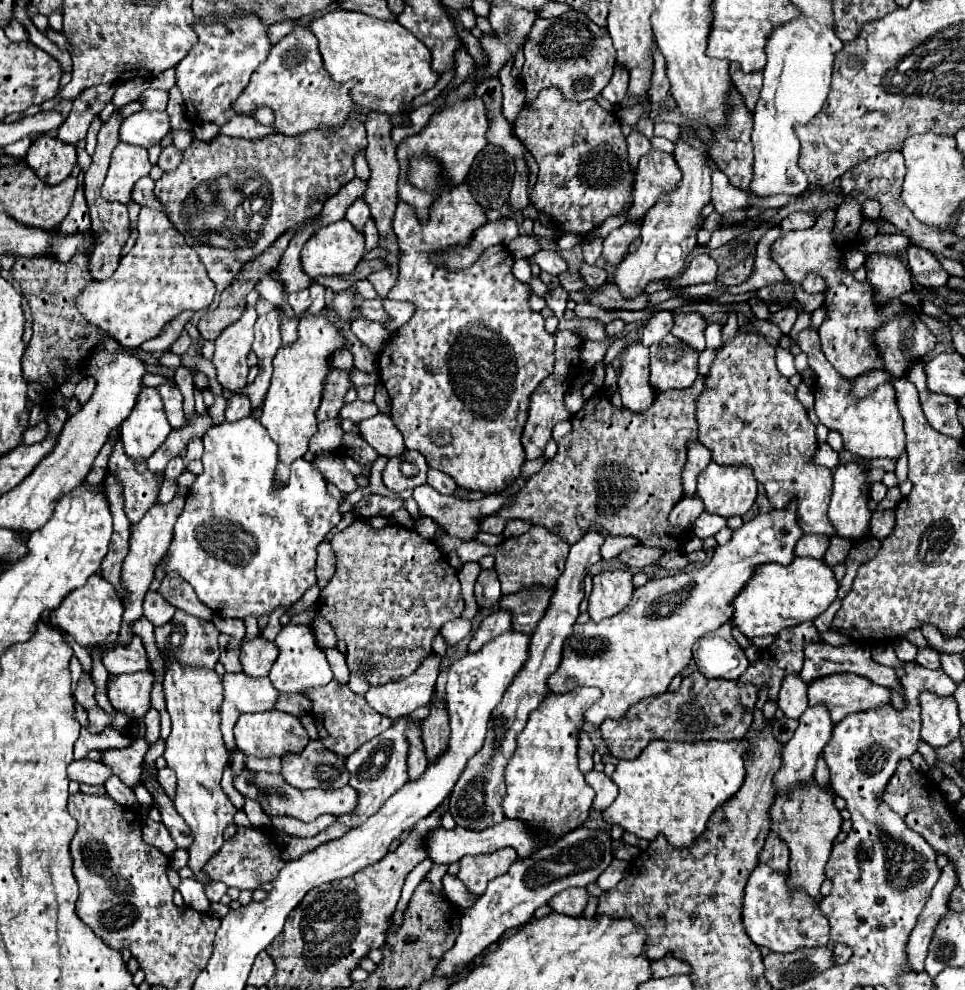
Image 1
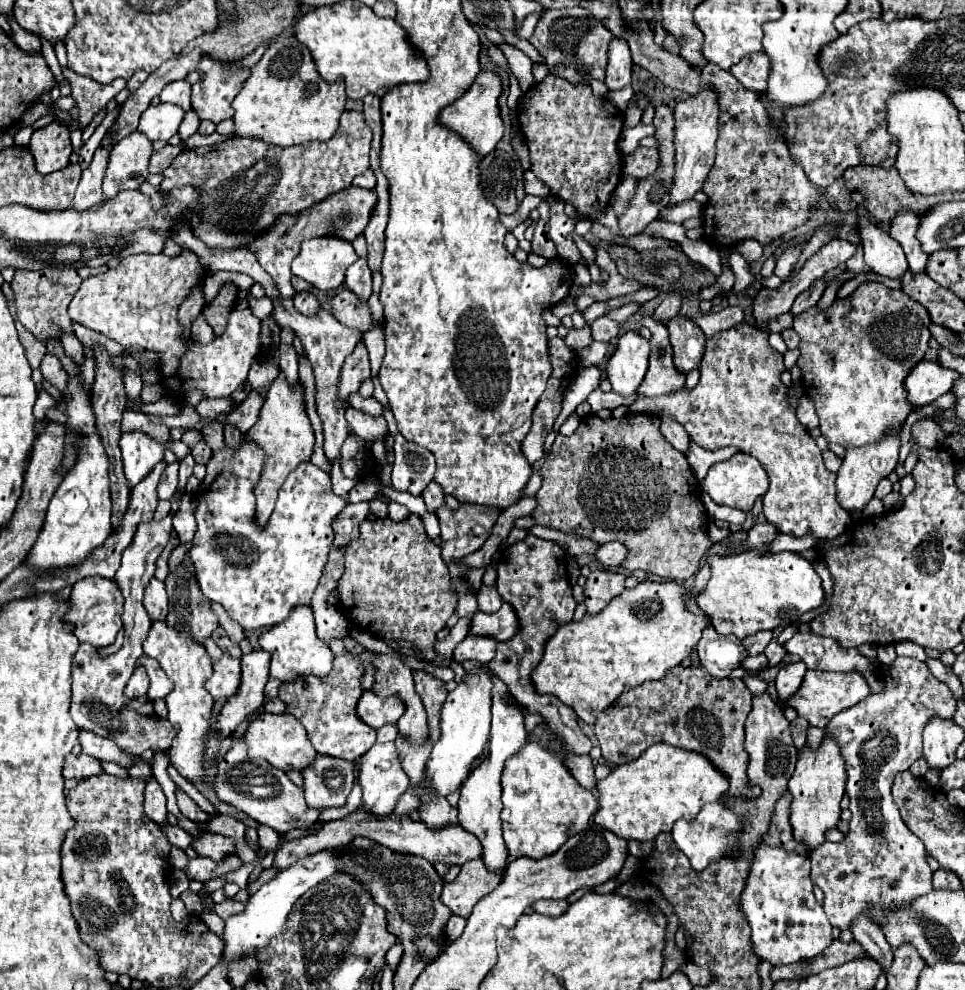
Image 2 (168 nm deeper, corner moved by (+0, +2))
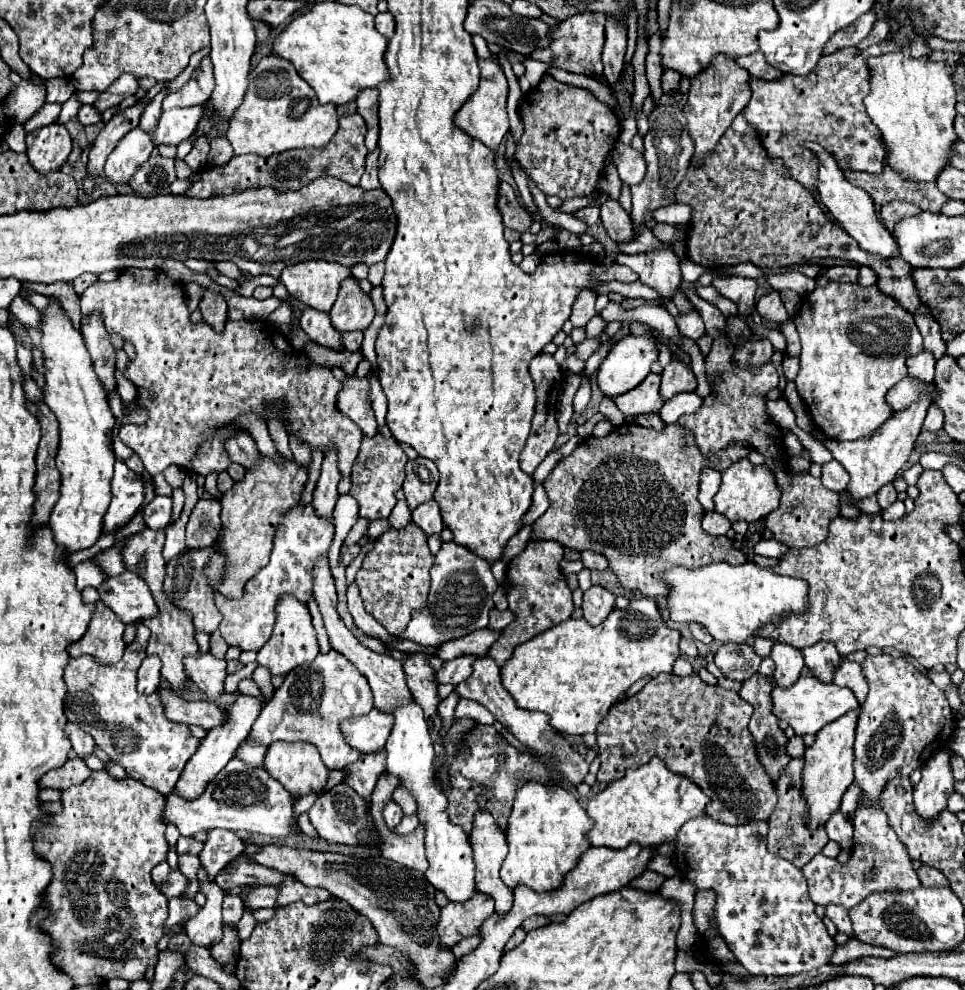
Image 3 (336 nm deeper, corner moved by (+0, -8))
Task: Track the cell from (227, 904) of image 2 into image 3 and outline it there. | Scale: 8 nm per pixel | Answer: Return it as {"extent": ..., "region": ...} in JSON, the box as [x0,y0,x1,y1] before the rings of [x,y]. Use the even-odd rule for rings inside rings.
{"extent":[210,924,240,964],"region":[[[224,924],[224,936],[222,936],[222,940],[220,940],[210,952],[212,952],[212,956],[214,956],[220,964],[238,960],[238,954],[240,954],[240,938],[238,938],[238,930],[236,930],[234,926]]]}

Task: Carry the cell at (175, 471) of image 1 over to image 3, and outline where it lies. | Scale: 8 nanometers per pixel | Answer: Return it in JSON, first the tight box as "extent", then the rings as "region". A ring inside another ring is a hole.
{"extent":[144,496,172,528],"region":[[[154,496],[154,500],[144,508],[144,522],[148,528],[166,528],[172,516],[172,498]]]}

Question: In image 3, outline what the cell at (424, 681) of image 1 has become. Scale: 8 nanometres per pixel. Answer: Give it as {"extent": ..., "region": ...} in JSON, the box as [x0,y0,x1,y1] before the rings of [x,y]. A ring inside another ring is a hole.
{"extent":[342,710,394,754],"region":[[[370,710],[364,716],[358,718],[348,718],[342,724],[342,732],[348,740],[348,744],[352,744],[352,748],[368,754],[368,752],[376,752],[380,748],[384,748],[390,732],[394,726],[394,716],[392,714],[384,714],[380,710]]]}

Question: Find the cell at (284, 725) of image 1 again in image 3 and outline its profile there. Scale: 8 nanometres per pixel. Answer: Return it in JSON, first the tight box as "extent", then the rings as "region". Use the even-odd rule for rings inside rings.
{"extent":[262,740,328,796],"region":[[[276,740],[268,746],[262,764],[292,796],[322,790],[328,778],[328,768],[324,768],[320,754],[308,742]]]}

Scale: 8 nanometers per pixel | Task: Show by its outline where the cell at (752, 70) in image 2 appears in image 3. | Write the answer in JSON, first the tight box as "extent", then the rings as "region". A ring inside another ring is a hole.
{"extent":[736,50,782,80],"region":[[[758,50],[752,56],[744,56],[744,58],[736,58],[736,62],[746,68],[750,72],[750,76],[760,78],[760,80],[778,80],[782,76],[780,70],[776,70],[772,64],[766,62],[764,54]]]}

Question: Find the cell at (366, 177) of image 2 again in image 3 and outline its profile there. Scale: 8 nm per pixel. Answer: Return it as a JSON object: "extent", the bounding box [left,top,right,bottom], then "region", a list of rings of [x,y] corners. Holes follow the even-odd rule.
{"extent":[360,150,380,190],"region":[[[378,150],[368,154],[368,158],[366,158],[366,170],[362,174],[360,184],[362,184],[362,190],[380,188],[380,182],[378,182]]]}

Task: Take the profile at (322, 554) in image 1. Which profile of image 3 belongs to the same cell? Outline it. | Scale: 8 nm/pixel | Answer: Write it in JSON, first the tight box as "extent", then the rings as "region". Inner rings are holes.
{"extent":[340,544,360,566],"region":[[[342,544],[342,548],[340,548],[340,562],[344,566],[348,566],[348,564],[352,564],[352,560],[358,554],[360,554],[360,544]]]}

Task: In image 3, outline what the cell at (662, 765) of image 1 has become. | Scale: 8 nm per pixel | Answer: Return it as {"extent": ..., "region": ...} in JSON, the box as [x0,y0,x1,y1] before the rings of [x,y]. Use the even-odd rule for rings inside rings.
{"extent":[586,758,710,850],"region":[[[652,758],[642,768],[626,772],[624,778],[610,782],[602,792],[590,798],[586,812],[594,820],[594,828],[588,832],[588,840],[592,846],[616,850],[626,848],[632,842],[642,848],[668,844],[676,838],[682,824],[704,814],[708,804],[710,800],[700,786],[696,786],[690,778],[668,770],[664,760]]]}

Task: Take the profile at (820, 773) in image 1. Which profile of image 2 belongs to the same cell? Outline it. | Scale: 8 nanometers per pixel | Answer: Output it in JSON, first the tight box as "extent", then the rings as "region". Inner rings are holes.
{"extent":[807,726,824,750],"region":[[[810,726],[807,730],[807,740],[810,748],[816,750],[824,739],[824,734],[824,730]]]}

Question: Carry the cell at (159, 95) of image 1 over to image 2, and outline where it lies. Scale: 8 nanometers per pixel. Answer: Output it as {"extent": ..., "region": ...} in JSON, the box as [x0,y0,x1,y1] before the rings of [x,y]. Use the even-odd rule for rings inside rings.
{"extent":[160,80,190,110],"region":[[[178,80],[178,82],[170,82],[162,92],[160,92],[160,100],[162,102],[170,102],[176,106],[184,106],[184,110],[190,110],[190,84],[186,80]]]}

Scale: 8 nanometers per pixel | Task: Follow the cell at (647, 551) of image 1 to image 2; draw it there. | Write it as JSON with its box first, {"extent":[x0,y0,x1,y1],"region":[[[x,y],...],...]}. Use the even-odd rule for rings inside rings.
{"extent":[596,542,626,566],"region":[[[620,542],[600,544],[596,550],[596,560],[604,566],[620,566],[624,558],[626,558],[626,548]]]}

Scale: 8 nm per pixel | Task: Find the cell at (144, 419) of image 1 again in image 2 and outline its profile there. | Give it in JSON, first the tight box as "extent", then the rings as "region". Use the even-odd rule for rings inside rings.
{"extent":[120,434,164,488],"region":[[[122,434],[120,438],[124,476],[128,486],[134,488],[146,474],[164,458],[164,444],[152,440],[146,434]]]}

